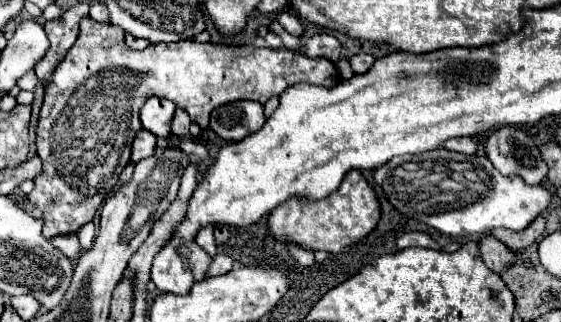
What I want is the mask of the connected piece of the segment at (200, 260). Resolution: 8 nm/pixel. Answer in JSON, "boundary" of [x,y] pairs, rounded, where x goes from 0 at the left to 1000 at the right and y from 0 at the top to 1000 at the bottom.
{"boundary":[[[340,755],[340,761],[326,767],[323,786],[333,798],[333,817],[337,817],[337,835],[344,842],[348,873],[365,866],[369,860],[369,842],[373,842],[373,823],[376,823],[380,804],[351,755]]]}

